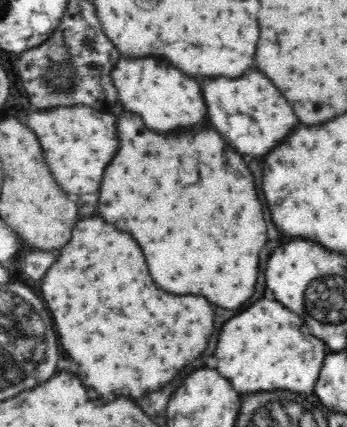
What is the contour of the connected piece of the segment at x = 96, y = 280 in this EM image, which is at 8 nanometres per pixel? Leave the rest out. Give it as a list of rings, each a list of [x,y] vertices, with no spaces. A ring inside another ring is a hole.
[[[86,218],[86,220],[78,222],[76,230],[72,232],[72,240],[60,250],[58,262],[44,274],[42,284],[40,284],[40,292],[42,292],[42,298],[46,300],[46,304],[48,304],[50,312],[52,312],[54,326],[56,326],[56,332],[58,332],[58,338],[60,338],[60,346],[80,366],[80,374],[84,374],[84,378],[82,378],[84,386],[88,390],[94,390],[96,394],[102,394],[104,400],[112,400],[112,398],[118,398],[118,396],[128,396],[134,388],[144,390],[144,392],[160,390],[174,376],[178,376],[186,366],[190,366],[196,358],[200,358],[204,354],[204,350],[208,346],[208,340],[212,336],[212,330],[214,330],[214,310],[212,310],[210,302],[206,298],[202,298],[202,296],[170,296],[170,294],[166,294],[162,290],[156,290],[156,284],[148,274],[148,266],[144,262],[144,254],[142,254],[138,242],[128,232],[118,232],[114,226],[110,226],[102,218]],[[126,344],[156,344],[156,346],[140,350],[138,346],[126,346]]]

